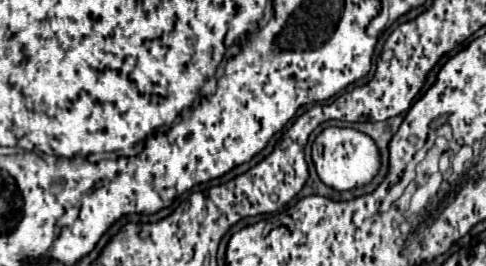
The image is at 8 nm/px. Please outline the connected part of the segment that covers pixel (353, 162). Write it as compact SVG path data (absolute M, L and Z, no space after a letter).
M330 126L322 130L322 134L312 144L312 160L320 180L338 192L354 190L370 184L380 170L380 150L376 142L368 134L358 132L354 128Z

